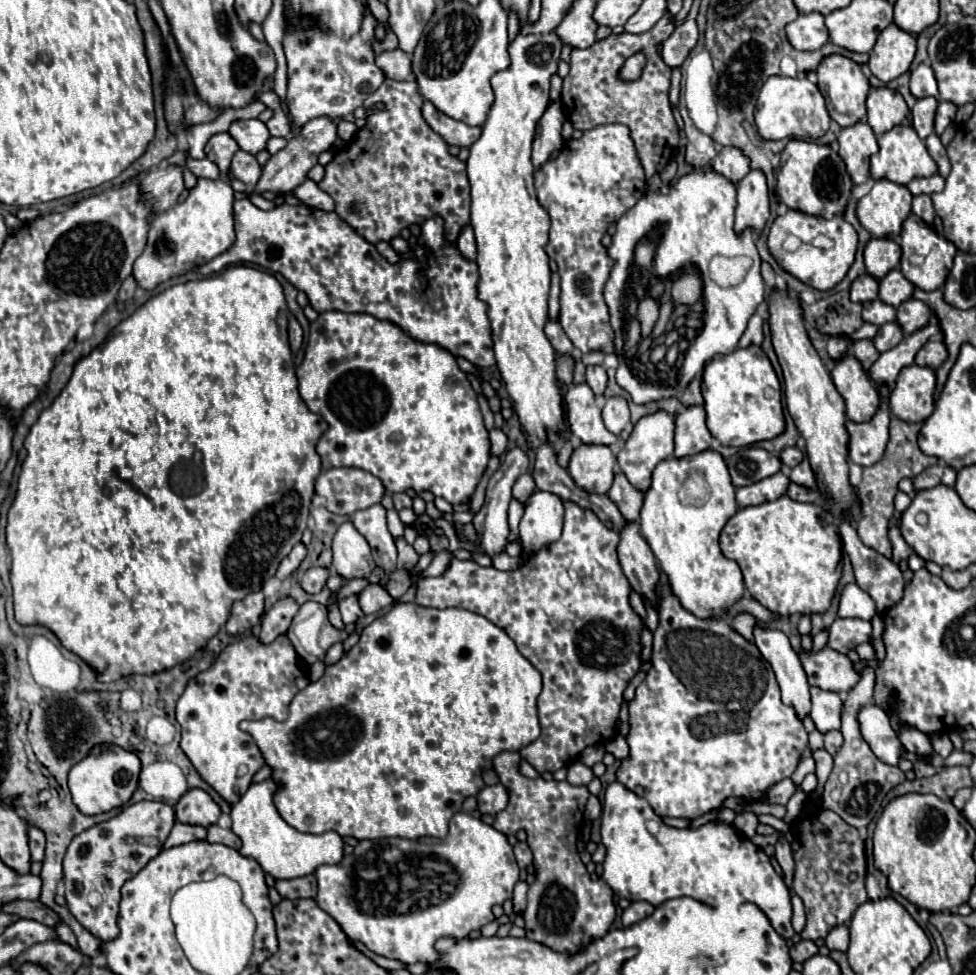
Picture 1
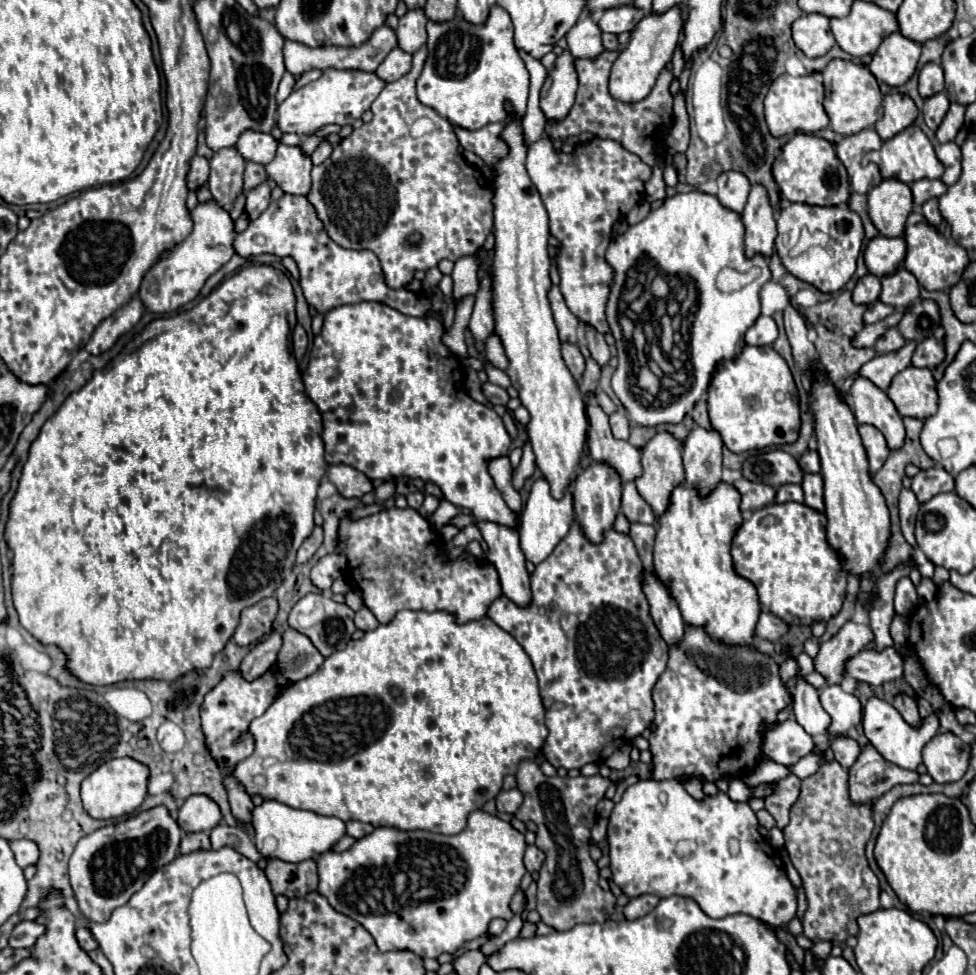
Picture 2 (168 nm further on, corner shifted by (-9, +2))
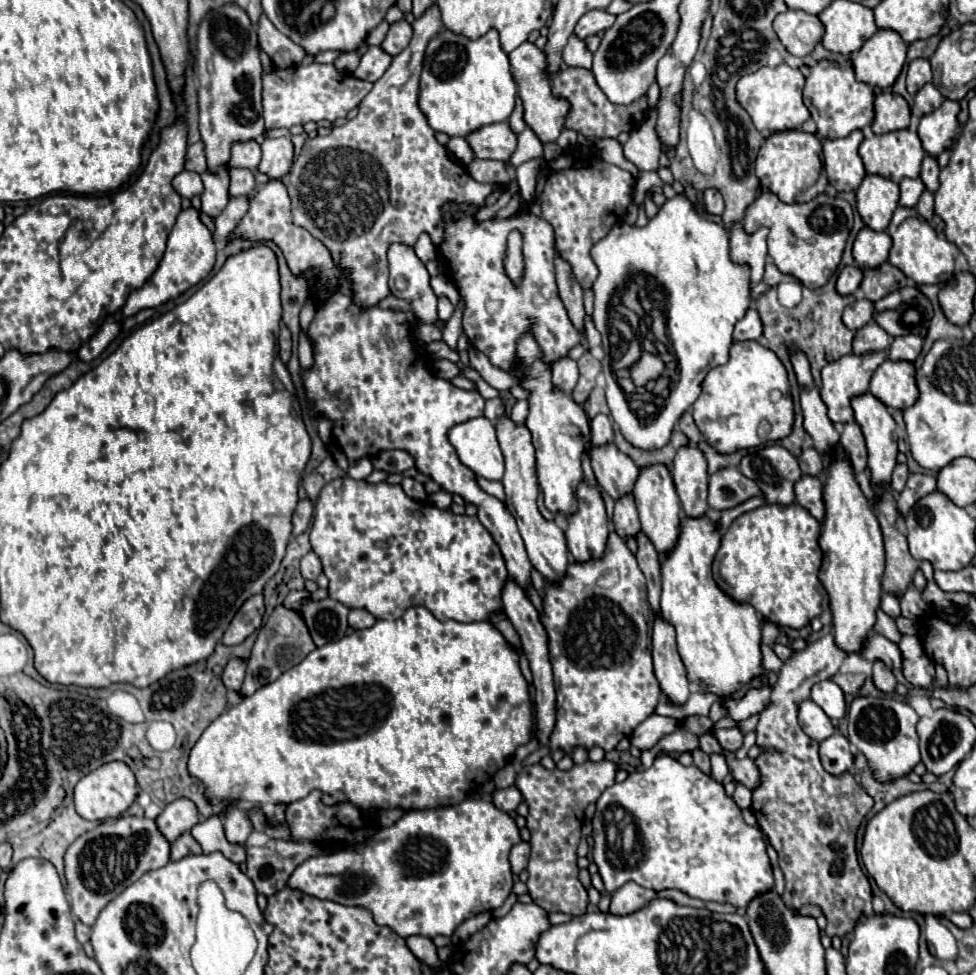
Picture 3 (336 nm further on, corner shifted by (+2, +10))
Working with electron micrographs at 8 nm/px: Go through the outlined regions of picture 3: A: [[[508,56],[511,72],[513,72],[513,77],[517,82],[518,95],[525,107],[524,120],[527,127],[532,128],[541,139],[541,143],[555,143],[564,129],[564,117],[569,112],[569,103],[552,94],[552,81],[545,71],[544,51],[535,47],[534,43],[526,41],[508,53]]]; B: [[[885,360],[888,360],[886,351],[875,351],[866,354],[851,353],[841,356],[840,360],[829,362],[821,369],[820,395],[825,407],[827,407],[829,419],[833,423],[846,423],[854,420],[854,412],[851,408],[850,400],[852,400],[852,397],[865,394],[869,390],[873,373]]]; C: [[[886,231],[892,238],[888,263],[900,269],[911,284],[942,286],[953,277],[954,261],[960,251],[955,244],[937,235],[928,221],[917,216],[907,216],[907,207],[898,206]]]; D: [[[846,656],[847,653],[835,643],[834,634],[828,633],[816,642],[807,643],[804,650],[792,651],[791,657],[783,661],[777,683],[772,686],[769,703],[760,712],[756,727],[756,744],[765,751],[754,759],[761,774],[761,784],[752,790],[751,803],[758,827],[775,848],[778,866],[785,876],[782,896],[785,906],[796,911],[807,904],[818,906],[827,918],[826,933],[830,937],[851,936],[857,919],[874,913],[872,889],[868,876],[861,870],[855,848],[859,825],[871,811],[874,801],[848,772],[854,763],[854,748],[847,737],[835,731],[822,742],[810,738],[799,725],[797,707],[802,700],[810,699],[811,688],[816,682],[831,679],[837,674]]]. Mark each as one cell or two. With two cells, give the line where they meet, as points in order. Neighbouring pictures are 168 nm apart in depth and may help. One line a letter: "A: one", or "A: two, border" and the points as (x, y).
A: one
B: one
C: one
D: two, border (820, 742), (818, 755), (821, 765), (834, 775), (839, 775), (845, 770), (847, 771)

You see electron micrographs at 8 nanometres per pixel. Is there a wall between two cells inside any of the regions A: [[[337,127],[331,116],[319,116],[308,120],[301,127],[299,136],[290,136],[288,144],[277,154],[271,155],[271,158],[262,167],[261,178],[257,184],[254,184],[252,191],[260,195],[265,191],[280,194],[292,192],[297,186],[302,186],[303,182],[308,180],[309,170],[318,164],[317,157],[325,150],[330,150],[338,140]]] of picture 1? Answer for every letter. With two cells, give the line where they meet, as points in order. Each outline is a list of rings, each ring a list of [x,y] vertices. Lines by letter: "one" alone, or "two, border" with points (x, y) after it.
A: one

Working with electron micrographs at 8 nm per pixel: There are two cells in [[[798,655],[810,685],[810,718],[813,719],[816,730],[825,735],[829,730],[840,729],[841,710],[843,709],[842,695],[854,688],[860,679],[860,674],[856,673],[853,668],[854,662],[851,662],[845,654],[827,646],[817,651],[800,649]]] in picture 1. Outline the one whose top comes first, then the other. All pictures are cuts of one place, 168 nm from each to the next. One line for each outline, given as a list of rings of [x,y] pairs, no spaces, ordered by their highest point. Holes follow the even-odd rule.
[[[827,646],[817,651],[800,649],[798,655],[810,686],[845,695],[859,682],[860,674],[853,668],[854,662],[837,650]]]
[[[810,686],[810,701],[810,718],[813,719],[816,730],[825,735],[829,730],[840,729],[843,709],[843,696],[840,693]]]

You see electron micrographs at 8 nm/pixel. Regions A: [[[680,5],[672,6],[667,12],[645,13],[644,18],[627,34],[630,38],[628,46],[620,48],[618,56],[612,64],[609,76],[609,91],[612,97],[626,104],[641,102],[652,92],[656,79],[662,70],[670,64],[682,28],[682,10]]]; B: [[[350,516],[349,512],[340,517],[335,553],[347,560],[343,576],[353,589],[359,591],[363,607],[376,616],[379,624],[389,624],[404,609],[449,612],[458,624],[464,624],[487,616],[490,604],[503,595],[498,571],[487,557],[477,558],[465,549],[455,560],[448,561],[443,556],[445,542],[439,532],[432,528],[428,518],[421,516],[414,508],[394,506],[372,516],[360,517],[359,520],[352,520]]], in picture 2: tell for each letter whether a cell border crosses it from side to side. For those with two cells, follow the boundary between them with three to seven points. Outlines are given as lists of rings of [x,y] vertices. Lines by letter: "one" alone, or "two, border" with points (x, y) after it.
A: one
B: one

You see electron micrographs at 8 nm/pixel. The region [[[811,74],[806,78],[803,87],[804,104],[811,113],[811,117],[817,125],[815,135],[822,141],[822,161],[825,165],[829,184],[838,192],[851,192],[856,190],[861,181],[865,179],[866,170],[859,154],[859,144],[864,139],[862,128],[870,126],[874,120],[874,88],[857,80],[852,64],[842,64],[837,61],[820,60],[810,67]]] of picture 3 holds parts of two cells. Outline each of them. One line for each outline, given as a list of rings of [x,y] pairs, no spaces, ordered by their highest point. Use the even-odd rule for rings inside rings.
[[[820,60],[813,67],[810,67],[811,74],[806,78],[803,87],[804,104],[811,113],[811,117],[817,125],[815,135],[818,139],[838,139],[846,138],[855,130],[861,130],[865,126],[870,126],[874,120],[874,88],[857,80],[852,64],[842,64],[837,61]]]
[[[855,130],[846,138],[821,140],[826,176],[829,184],[838,192],[856,190],[865,179],[865,165],[858,149],[863,135],[862,130]]]

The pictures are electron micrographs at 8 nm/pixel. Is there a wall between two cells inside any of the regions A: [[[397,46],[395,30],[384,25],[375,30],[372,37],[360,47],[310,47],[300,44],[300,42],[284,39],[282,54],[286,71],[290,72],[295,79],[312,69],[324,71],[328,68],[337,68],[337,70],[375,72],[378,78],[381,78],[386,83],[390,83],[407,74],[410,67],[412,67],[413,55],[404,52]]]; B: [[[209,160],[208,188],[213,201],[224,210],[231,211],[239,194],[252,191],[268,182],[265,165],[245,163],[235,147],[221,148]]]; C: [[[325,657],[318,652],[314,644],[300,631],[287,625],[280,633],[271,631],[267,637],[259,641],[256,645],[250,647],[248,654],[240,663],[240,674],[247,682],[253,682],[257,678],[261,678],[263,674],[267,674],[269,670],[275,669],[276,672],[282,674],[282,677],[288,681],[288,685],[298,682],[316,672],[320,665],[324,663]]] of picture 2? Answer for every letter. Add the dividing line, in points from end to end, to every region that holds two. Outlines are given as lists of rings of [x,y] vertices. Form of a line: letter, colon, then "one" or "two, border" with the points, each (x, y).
A: two, border (397, 47), (394, 47), (381, 60), (375, 71)
B: two, border (245, 163), (242, 172), (243, 190)
C: two, border (281, 633), (282, 641), (275, 661), (272, 664), (273, 668)

